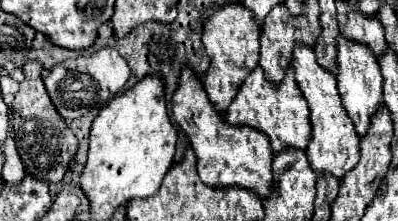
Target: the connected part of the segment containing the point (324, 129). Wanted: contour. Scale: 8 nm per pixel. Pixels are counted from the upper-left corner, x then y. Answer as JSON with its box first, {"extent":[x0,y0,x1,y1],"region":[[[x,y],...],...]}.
{"extent":[294,46,360,180],"region":[[[296,46],[294,50],[294,74],[296,82],[308,102],[310,108],[310,122],[312,122],[312,140],[306,148],[306,158],[310,162],[310,168],[316,174],[330,174],[338,180],[344,178],[360,160],[360,140],[356,138],[356,130],[352,126],[352,120],[348,118],[346,110],[342,108],[340,94],[336,90],[336,78],[334,74],[326,72],[314,56],[314,50],[306,50],[306,46]]]}

